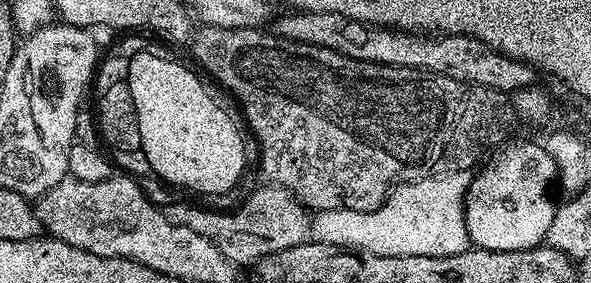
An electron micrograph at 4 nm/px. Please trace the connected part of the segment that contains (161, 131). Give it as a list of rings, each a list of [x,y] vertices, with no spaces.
[[[140,52],[128,62],[128,79],[134,107],[141,131],[139,151],[148,164],[168,184],[176,188],[189,188],[204,196],[220,196],[240,180],[244,172],[244,136],[232,116],[204,89],[204,84],[184,64],[167,60],[156,52]]]

